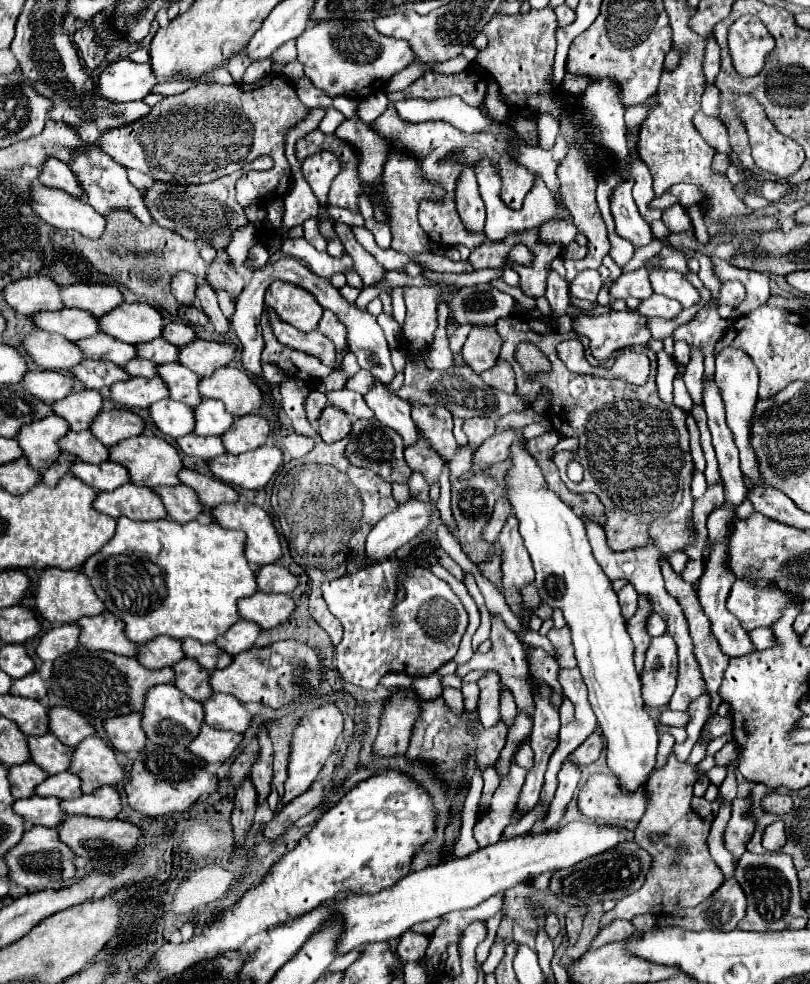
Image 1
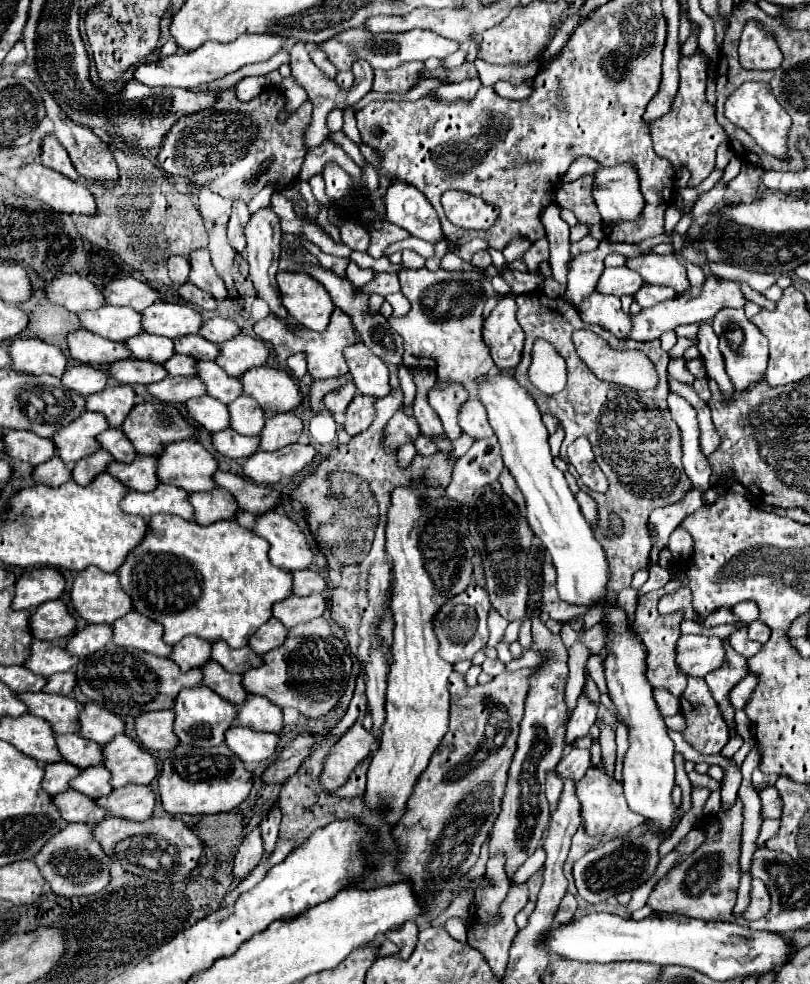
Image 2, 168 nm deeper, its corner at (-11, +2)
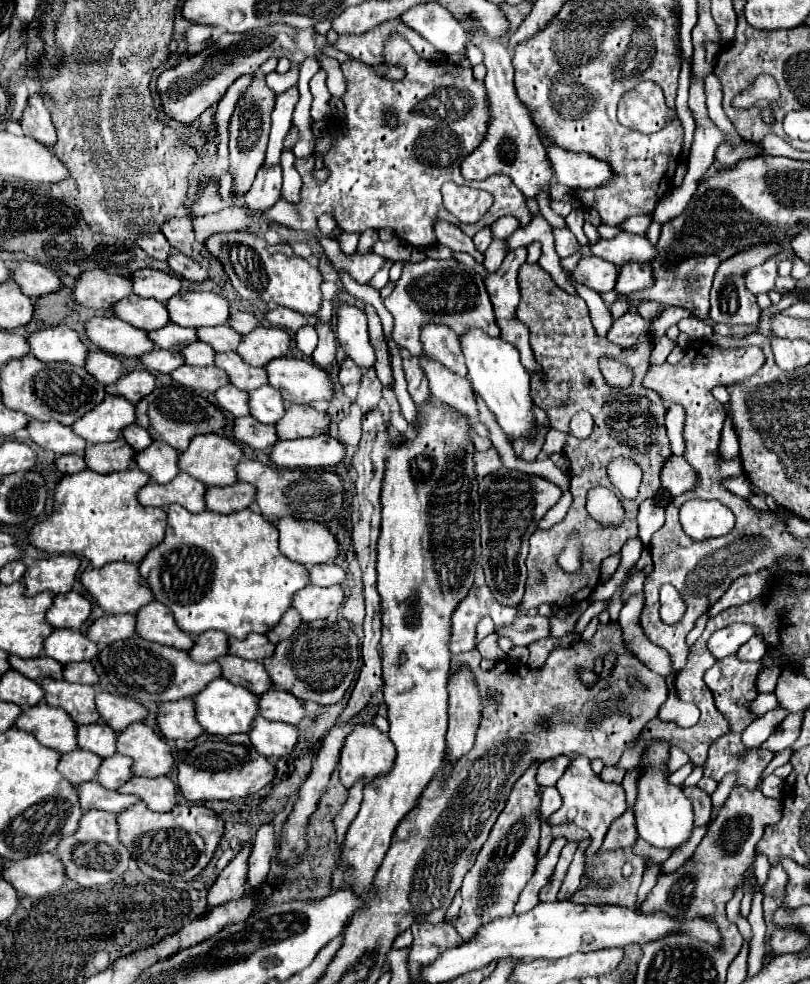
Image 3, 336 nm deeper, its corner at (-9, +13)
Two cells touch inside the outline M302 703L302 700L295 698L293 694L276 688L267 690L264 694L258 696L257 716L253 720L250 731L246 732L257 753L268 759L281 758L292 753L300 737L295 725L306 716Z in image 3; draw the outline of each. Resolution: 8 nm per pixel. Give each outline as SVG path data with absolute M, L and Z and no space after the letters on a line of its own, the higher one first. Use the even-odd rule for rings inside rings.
M272 688L258 696L258 717L268 721L297 725L305 718L306 711L302 700L282 689Z
M256 716L246 735L257 753L272 759L292 753L300 737L297 730L295 725L268 721L264 717Z

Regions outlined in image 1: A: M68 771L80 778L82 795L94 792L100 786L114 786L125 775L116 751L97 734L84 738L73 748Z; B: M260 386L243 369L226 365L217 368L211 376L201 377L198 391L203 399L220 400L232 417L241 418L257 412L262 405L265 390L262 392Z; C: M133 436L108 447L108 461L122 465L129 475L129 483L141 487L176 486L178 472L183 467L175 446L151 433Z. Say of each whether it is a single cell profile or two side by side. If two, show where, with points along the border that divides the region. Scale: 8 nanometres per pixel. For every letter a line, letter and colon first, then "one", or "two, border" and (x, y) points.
A: one
B: one
C: one

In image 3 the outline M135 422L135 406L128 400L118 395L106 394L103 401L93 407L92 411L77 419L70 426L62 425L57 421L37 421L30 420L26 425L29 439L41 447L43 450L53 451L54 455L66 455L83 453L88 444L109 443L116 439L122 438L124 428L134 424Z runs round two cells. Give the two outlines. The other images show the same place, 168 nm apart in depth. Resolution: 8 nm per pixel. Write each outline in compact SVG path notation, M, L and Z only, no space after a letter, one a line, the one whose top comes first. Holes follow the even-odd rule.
M106 394L92 411L71 424L71 430L90 445L122 438L124 428L134 424L135 406L118 395Z
M30 420L26 425L29 439L43 450L53 451L54 455L83 453L88 443L71 430L71 426L57 421Z

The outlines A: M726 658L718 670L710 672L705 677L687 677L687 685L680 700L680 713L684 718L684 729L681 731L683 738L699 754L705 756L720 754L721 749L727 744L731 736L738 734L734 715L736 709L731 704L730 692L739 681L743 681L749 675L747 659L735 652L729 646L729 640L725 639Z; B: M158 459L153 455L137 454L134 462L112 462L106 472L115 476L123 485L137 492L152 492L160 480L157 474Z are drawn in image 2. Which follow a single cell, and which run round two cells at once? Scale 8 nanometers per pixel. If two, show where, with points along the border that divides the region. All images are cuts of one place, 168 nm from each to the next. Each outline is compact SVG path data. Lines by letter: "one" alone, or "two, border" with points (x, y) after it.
A: two, border (704, 677), (709, 695), (718, 706), (719, 713), (727, 726), (727, 733), (730, 736)
B: one

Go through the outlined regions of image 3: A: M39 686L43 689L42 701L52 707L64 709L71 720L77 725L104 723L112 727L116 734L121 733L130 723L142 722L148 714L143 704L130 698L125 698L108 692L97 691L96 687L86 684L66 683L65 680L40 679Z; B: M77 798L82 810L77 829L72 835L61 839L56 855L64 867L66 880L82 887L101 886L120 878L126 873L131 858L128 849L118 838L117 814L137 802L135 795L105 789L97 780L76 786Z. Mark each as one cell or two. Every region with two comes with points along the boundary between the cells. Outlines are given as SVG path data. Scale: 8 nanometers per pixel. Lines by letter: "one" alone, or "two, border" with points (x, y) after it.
A: two, border (97, 691), (94, 697), (94, 705), (98, 715), (98, 722)
B: two, border (82, 812), (88, 809), (98, 809), (116, 814)

